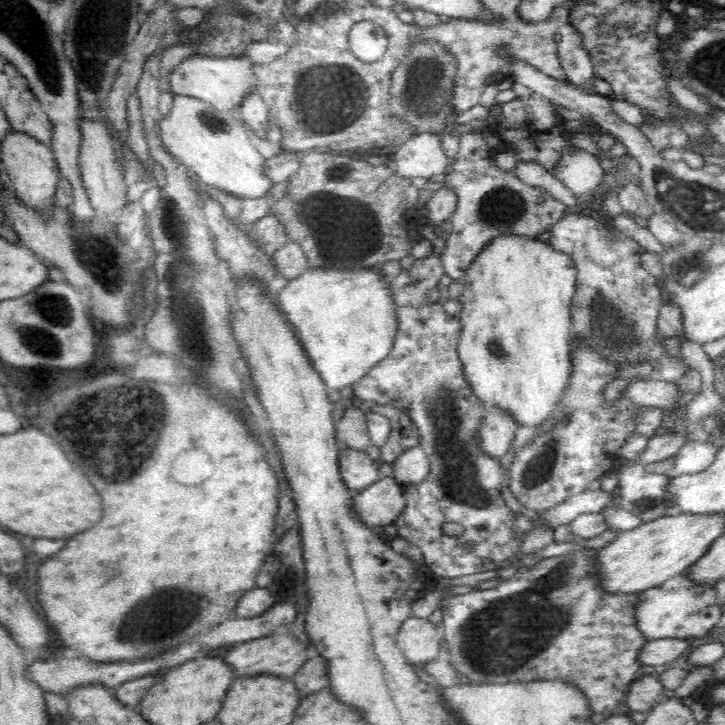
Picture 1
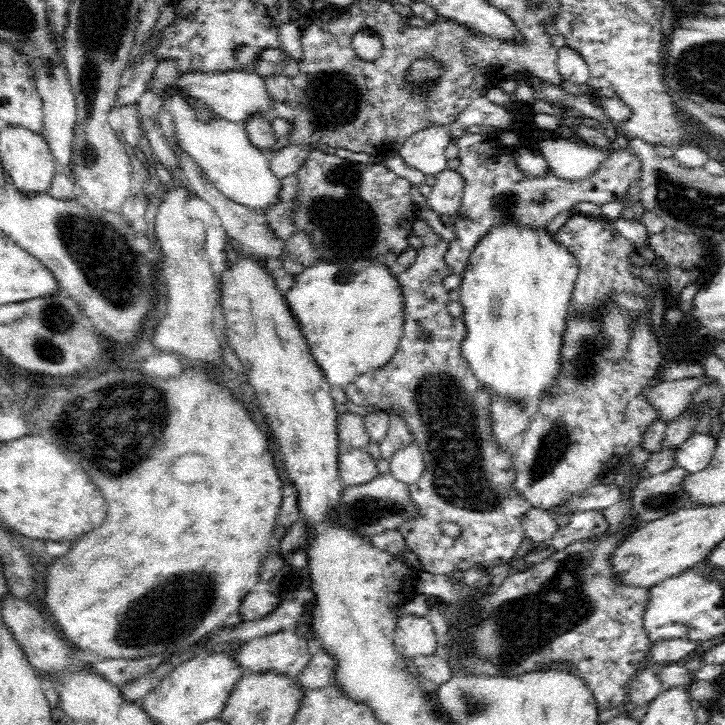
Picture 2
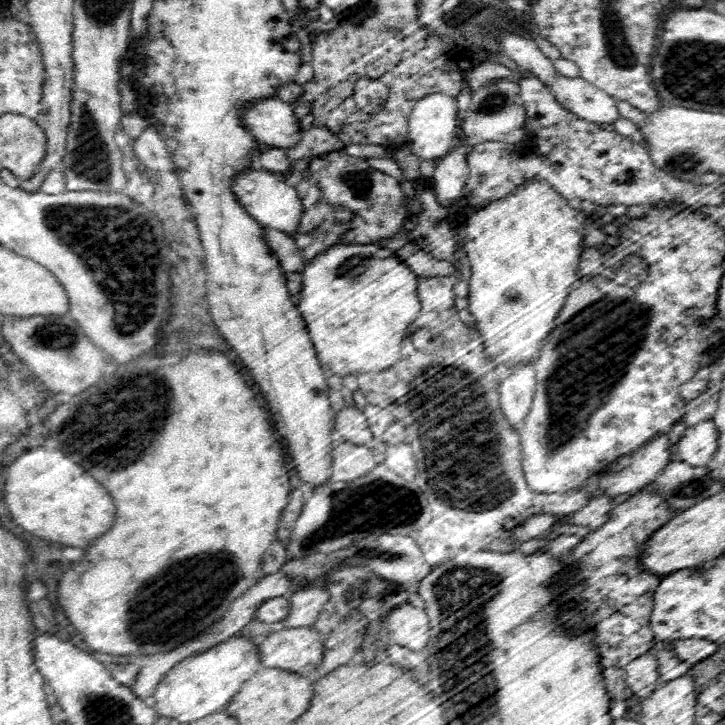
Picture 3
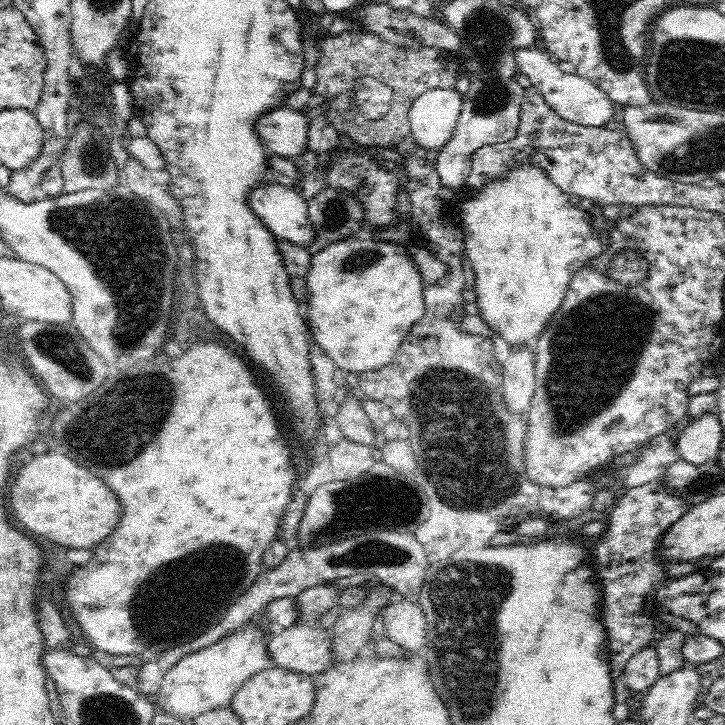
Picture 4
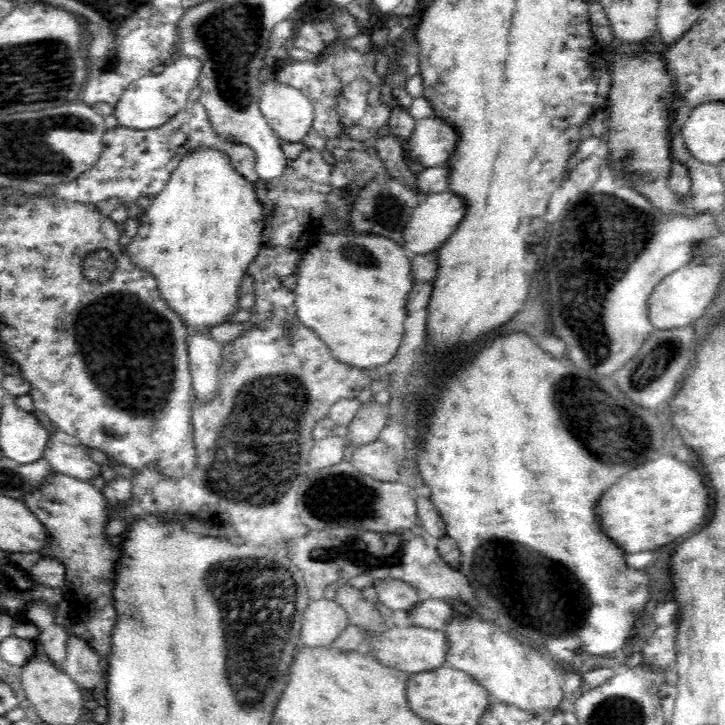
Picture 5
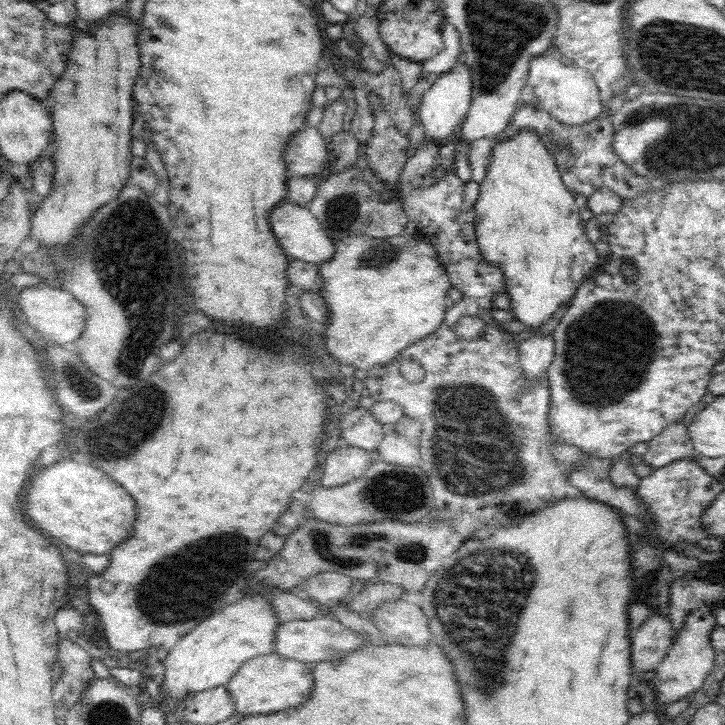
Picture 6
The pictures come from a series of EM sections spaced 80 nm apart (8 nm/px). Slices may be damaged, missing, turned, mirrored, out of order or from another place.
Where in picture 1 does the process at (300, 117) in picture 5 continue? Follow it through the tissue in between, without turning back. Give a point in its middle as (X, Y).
(421, 157)

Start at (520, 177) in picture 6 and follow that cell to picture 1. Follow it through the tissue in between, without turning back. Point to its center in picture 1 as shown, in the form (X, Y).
(515, 348)

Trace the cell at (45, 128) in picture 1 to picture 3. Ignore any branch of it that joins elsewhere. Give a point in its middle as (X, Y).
(0, 64)

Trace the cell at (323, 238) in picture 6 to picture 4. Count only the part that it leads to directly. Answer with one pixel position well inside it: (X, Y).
(286, 214)

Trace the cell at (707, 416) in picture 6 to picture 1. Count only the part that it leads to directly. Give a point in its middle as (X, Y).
(696, 457)

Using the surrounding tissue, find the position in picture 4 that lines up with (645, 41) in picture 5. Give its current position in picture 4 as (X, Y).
(79, 41)

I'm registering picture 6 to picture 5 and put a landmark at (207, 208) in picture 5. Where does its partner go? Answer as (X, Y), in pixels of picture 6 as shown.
(524, 213)

